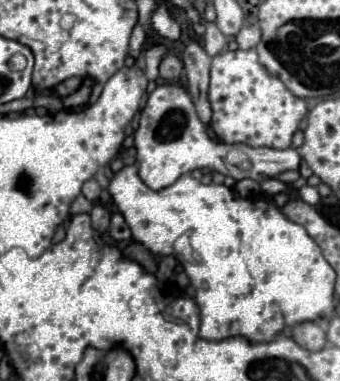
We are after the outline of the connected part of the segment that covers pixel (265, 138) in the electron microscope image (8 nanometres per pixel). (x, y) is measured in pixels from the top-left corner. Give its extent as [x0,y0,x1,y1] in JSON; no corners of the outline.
[209,49,307,149]

